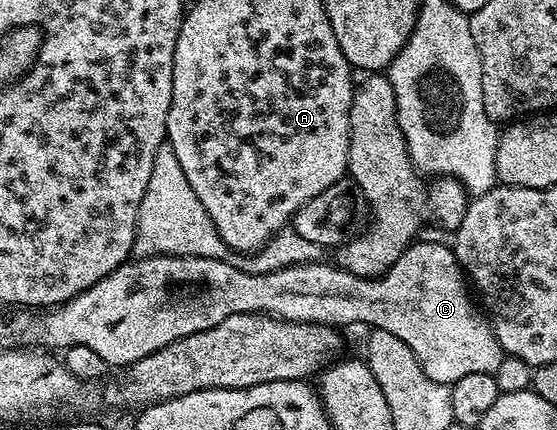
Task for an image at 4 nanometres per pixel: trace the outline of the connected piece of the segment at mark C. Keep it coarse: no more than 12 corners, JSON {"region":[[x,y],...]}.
{"region":[[453,249],[123,262],[26,326],[125,368],[237,314],[400,336],[451,387],[504,357]]}

